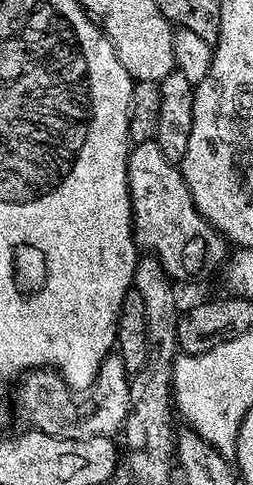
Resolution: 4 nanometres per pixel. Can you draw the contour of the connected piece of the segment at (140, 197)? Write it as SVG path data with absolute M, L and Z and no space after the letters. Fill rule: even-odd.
M155 140L131 145L128 154L128 193L132 203L132 226L137 245L145 253L154 254L173 281L204 280L224 264L230 252L229 241L194 206L194 198L186 186L184 175L178 171L177 165L168 161L166 154L162 154Z

